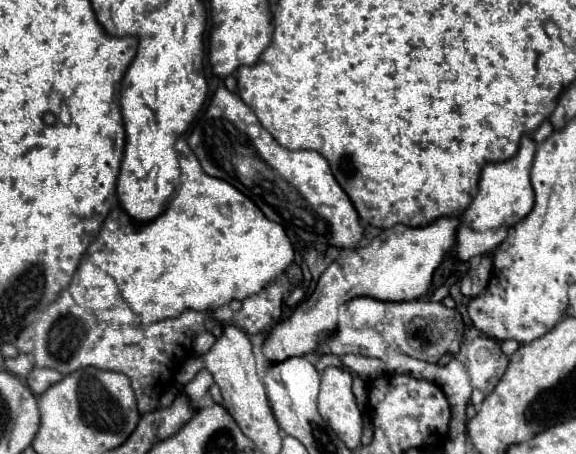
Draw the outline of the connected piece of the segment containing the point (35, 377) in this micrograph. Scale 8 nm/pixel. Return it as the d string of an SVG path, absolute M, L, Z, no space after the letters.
M34 368L30 374L28 374L28 378L26 378L26 384L30 386L30 390L34 392L34 394L42 394L42 392L46 392L52 384L56 384L56 382L60 382L64 376L60 374L60 372L56 372L54 368Z

